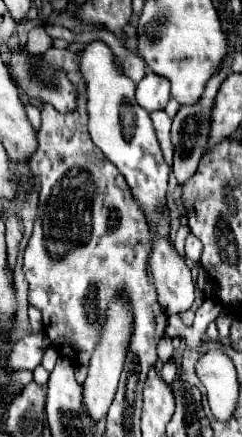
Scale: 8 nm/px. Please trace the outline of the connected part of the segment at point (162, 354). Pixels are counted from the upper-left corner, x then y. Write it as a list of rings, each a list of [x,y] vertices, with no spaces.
[[[162,337],[160,345],[158,345],[158,357],[160,357],[162,363],[172,361],[172,357],[174,357],[174,347],[172,347],[172,339],[170,339],[170,337]]]

